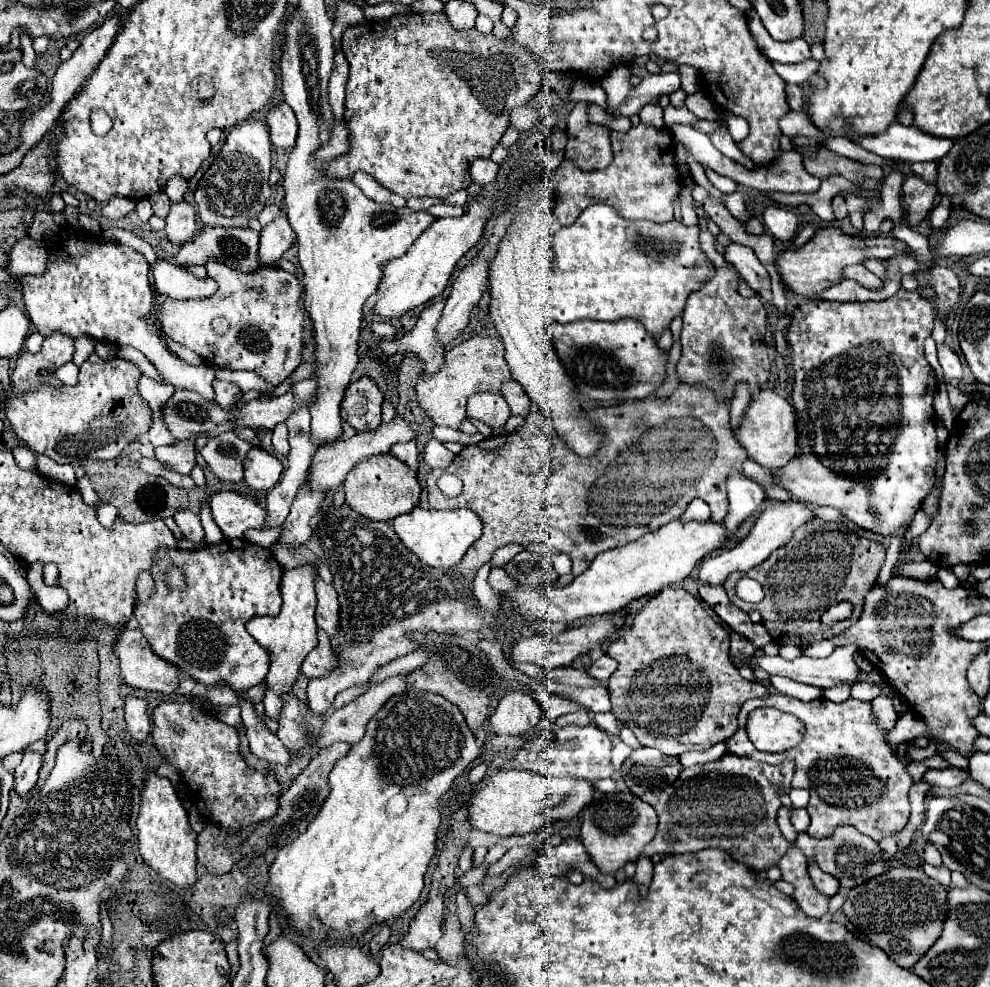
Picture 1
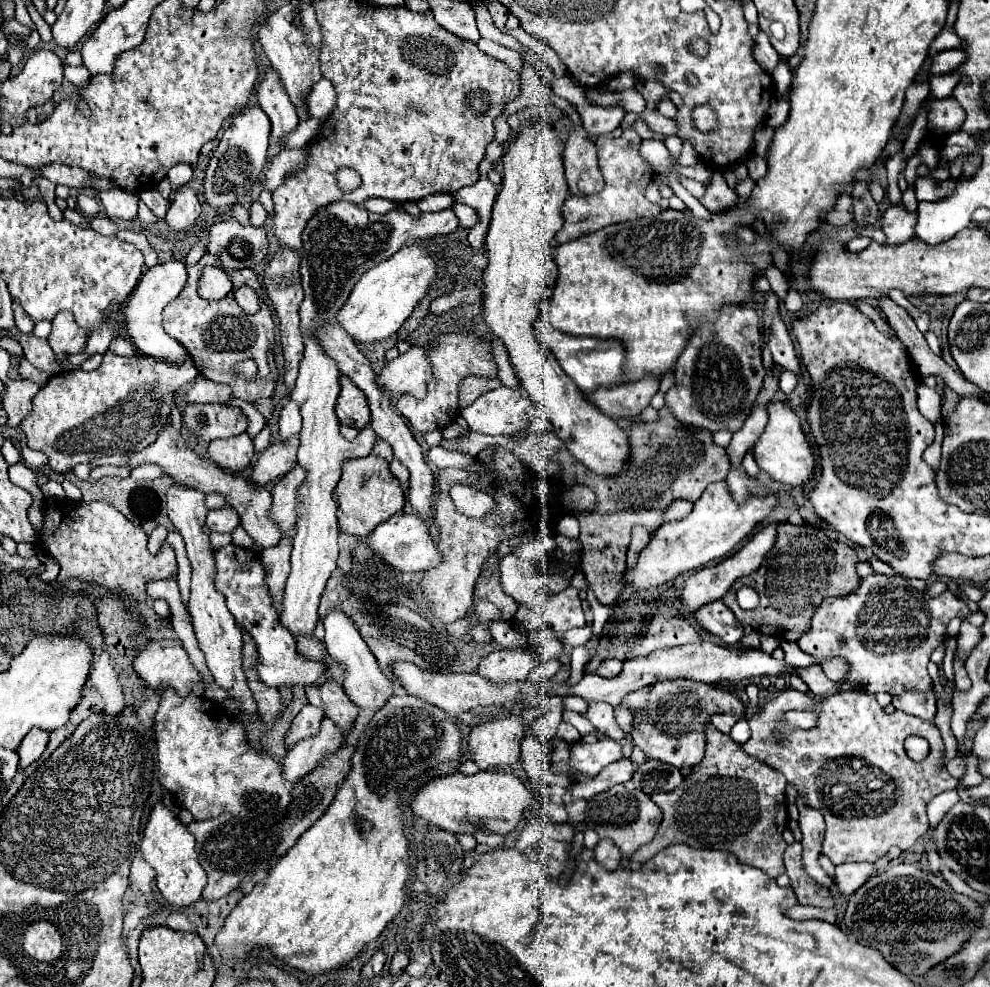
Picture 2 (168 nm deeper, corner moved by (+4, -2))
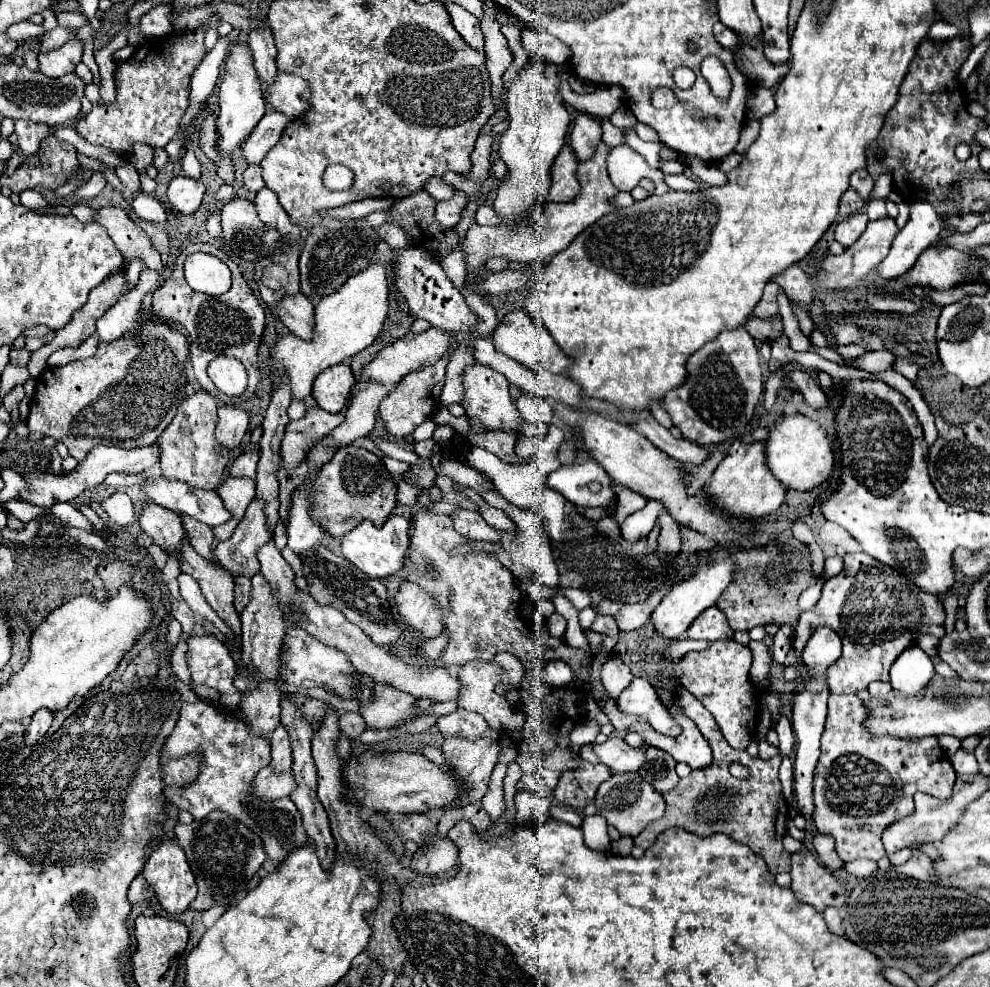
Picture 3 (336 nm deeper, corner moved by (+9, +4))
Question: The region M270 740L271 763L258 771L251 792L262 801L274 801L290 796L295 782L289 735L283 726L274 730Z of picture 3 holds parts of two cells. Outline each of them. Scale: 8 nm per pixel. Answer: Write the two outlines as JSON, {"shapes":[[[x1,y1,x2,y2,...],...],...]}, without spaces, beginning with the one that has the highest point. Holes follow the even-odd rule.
{"shapes":[[[278,726,269,740,271,746,270,767,279,773,289,771,292,767,292,755,286,729,283,726]],[[268,764,255,775,251,792,262,801,274,801,289,797,290,793,294,792,294,788,292,768,279,773]]]}

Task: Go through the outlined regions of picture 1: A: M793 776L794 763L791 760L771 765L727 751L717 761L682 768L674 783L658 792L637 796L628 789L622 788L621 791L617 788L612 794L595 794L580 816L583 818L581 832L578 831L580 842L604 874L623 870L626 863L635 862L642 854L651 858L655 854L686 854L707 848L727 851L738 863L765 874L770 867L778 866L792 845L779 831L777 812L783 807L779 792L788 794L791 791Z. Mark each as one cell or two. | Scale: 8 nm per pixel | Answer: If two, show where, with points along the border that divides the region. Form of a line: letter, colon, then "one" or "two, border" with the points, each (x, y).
A: two, border (639, 798), (644, 800), (657, 816), (657, 829), (654, 837), (642, 849), (642, 853)

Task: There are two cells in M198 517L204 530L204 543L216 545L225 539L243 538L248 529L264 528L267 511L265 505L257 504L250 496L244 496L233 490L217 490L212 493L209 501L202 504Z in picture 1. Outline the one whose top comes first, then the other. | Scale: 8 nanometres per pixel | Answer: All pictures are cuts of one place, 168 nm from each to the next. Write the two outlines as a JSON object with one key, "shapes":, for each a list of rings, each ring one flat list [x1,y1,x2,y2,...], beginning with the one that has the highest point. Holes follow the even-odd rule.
{"shapes":[[[217,490,209,500,215,523,226,539,243,538,248,529,262,529,266,524,265,505,236,491]],[[209,501,204,502,199,510,198,517,200,518,201,527,203,527,204,530,204,543,207,545,216,545,217,543,224,541,226,538,220,530,220,527,218,527,213,520,210,507]]]}

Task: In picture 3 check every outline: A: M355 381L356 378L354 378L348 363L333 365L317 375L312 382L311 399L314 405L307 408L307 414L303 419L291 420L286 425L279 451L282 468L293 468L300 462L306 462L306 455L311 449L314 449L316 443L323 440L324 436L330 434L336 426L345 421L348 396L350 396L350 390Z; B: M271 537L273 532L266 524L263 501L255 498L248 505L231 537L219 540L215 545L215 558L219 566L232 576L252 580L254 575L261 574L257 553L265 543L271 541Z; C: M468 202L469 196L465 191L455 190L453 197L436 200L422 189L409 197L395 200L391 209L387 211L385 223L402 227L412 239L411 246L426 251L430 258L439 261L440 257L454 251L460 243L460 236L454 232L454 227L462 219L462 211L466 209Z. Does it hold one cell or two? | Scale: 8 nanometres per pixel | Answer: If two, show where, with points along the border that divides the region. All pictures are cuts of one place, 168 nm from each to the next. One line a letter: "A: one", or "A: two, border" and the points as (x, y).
A: two, border (314, 405), (330, 412), (346, 408)
B: one
C: two, border (439, 200), (435, 204), (435, 218), (443, 226), (451, 226), (453, 228)

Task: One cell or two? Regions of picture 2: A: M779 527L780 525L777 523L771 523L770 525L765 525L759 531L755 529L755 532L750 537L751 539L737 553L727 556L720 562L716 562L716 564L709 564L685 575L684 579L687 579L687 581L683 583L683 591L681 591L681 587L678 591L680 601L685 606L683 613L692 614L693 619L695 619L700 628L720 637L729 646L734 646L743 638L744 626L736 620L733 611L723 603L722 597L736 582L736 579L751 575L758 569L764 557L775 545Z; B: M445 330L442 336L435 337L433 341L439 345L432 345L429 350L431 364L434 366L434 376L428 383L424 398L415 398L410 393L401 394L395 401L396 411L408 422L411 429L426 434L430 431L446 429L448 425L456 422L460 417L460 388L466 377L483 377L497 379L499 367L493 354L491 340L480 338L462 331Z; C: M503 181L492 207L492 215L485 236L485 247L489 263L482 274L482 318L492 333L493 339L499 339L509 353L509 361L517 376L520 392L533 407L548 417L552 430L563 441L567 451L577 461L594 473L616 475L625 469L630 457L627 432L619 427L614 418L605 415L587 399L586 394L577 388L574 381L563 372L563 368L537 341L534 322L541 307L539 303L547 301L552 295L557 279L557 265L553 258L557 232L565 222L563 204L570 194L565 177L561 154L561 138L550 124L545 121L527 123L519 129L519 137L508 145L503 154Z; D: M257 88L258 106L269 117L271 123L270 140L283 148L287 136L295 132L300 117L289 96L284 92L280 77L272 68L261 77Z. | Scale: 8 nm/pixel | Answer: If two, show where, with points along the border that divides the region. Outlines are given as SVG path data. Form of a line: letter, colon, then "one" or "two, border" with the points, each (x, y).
A: two, border (721, 599), (716, 598), (705, 602), (692, 614)
B: one
C: one
D: one

